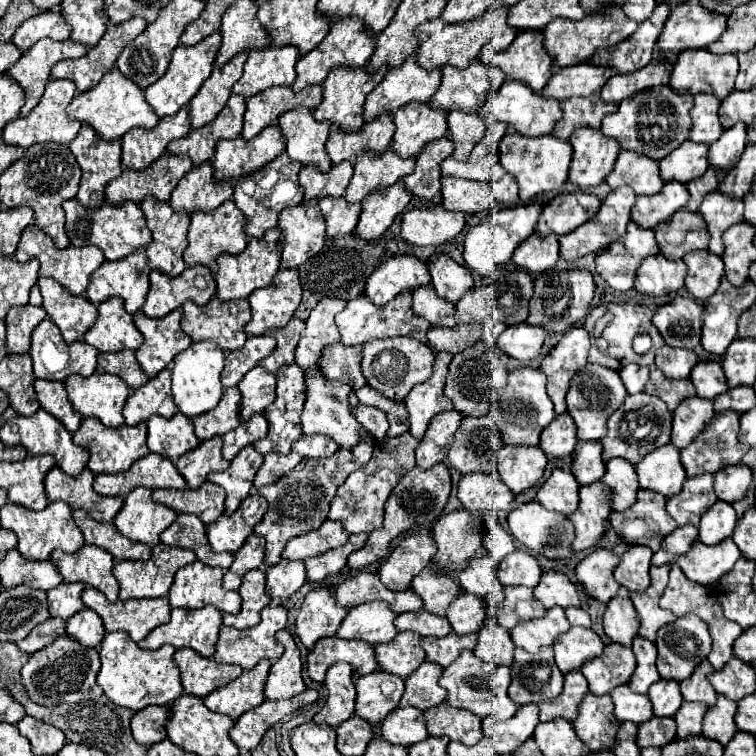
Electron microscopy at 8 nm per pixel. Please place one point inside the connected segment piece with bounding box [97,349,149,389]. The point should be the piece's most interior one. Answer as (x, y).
(123, 363)

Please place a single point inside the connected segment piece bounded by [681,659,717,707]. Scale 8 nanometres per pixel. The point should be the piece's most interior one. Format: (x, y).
(696, 688)

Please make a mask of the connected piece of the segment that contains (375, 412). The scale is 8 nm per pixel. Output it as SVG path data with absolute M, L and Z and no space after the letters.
M357 405L355 407L355 419L373 435L373 439L383 439L387 433L387 419L385 413L379 411L377 407L367 407L367 405Z

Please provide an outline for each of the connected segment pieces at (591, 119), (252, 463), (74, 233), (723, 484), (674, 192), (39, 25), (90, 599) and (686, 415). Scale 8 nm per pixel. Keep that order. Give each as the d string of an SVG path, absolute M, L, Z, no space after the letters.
M599 93L587 95L587 97L573 97L561 103L563 119L555 125L553 135L559 139L569 139L569 135L577 127L601 127L601 121L607 113L617 111L617 105L601 101Z
M245 447L225 471L215 471L207 479L215 485L221 485L227 491L225 499L225 515L231 515L239 503L249 495L253 487L253 477L263 463L263 455L255 451L255 447Z
M69 199L63 203L63 209L65 209L65 227L71 239L71 245L75 247L95 245L105 253L109 261L123 259L131 255L137 247L145 247L151 241L151 231L147 229L145 215L141 207L133 201L125 201L121 205L113 205L105 201L97 209L87 209L77 199Z
M743 463L737 467L725 467L725 471L717 471L713 481L713 491L721 501L735 503L745 497L747 487L751 485L751 469Z
M667 181L657 195L641 195L637 197L631 213L631 221L641 227L657 227L661 219L669 219L673 211L679 211L689 201L689 193L683 183Z
M43 11L29 21L25 21L13 35L13 43L21 49L27 51L31 49L39 39L51 37L55 41L63 41L71 37L71 27L63 19L59 11Z
M87 587L83 591L83 603L103 619L107 631L127 631L133 641L145 639L157 625L171 619L171 605L167 597L111 603L101 591Z
M689 397L685 399L675 411L673 411L673 433L671 443L677 449L687 447L701 431L705 421L713 415L713 401L701 399L701 397Z

